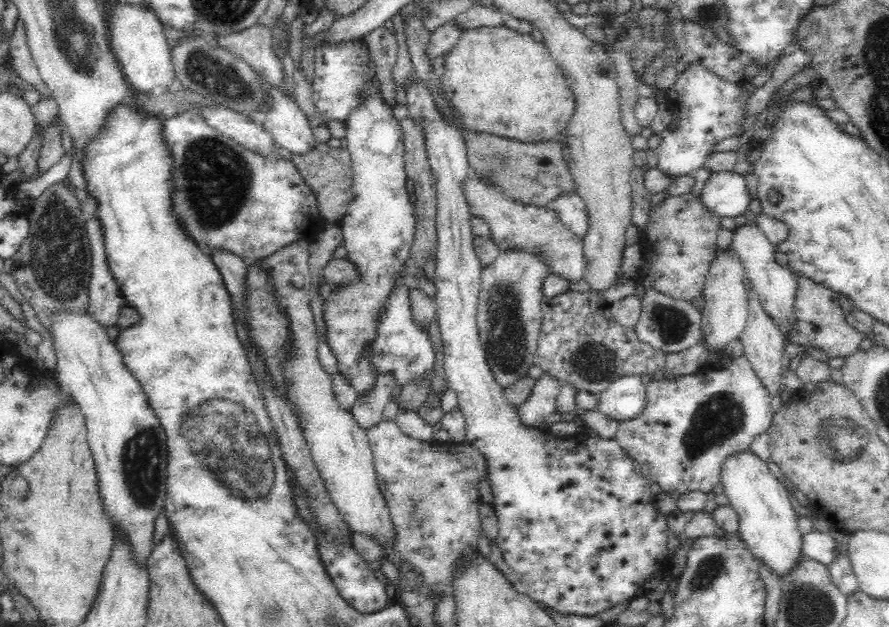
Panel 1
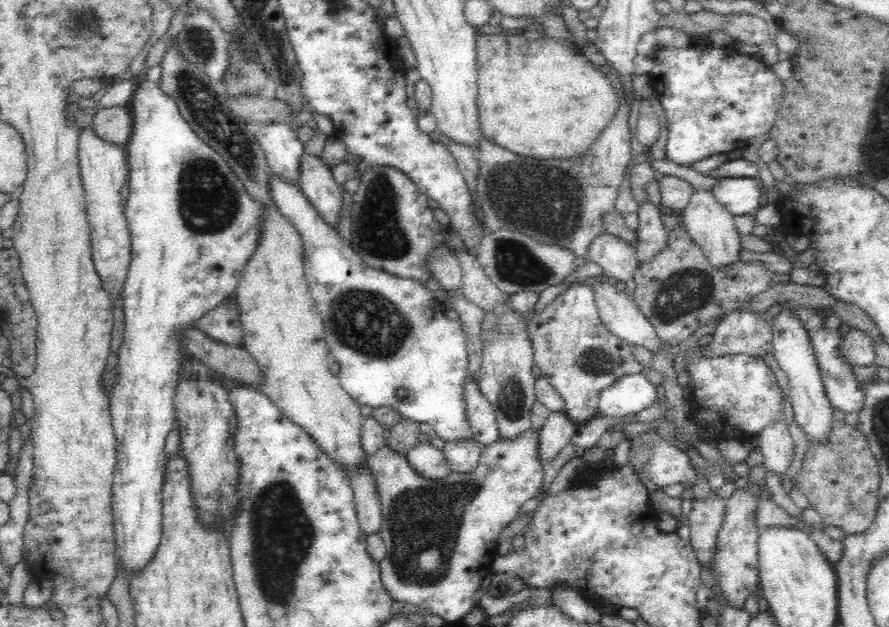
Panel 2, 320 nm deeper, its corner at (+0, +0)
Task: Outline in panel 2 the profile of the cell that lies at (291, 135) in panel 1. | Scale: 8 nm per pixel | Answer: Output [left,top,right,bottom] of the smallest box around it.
[299,154,343,229]

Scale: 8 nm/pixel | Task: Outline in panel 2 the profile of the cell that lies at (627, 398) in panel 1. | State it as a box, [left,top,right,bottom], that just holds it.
[599,374,656,417]

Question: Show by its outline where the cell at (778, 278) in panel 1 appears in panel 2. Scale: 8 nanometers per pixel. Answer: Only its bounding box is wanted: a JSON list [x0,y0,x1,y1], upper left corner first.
[771,308,834,443]

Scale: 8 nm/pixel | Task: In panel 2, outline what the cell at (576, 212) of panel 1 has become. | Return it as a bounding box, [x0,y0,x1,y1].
[587,232,642,286]

